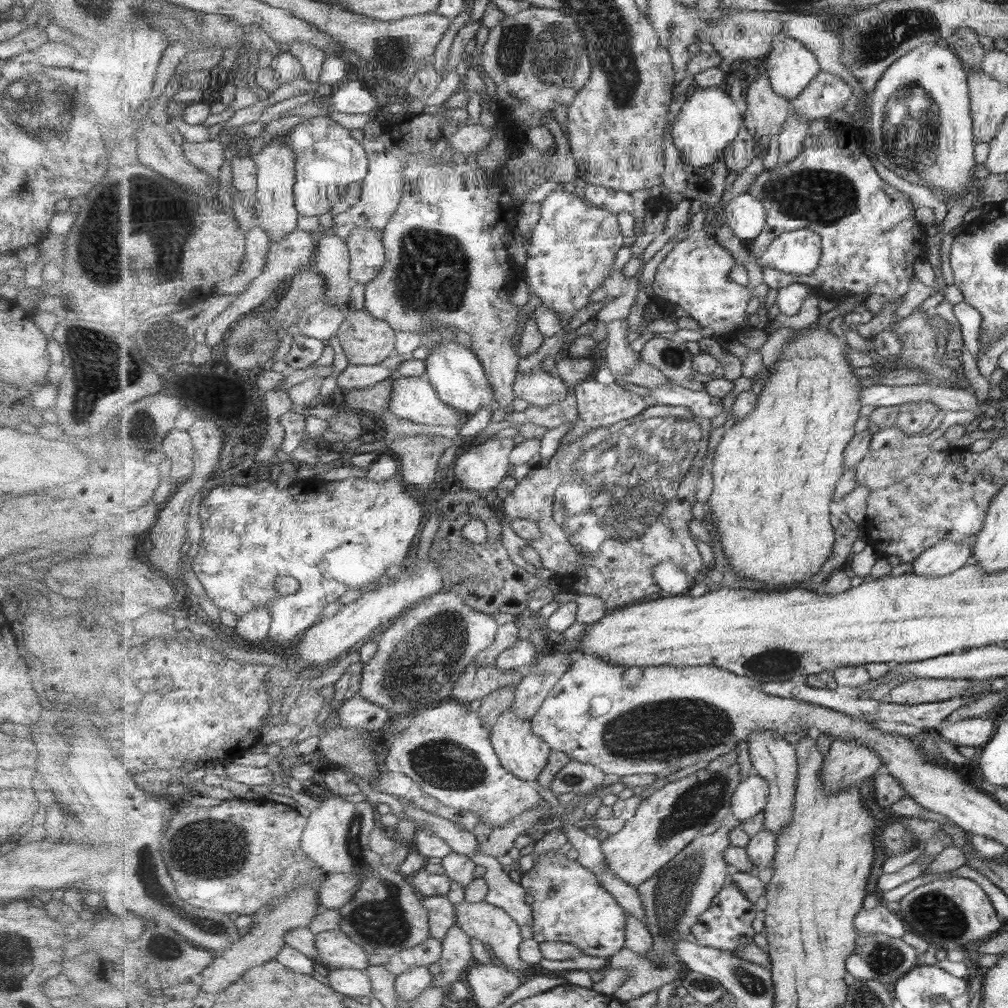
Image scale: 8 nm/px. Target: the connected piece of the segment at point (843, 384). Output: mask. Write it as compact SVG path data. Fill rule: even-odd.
M819 321L811 323L808 327L797 329L799 335L793 337L782 348L774 369L769 373L769 378L763 383L763 389L760 392L757 407L745 417L741 417L723 436L722 440L716 447L713 461L710 463L710 471L713 474L713 492L709 496L709 514L706 518L711 523L712 530L717 531L721 548L727 557L727 562L735 568L737 574L741 574L743 578L753 578L771 586L779 586L779 584L789 584L789 582L799 582L799 580L807 580L811 576L815 576L821 568L828 563L832 557L832 548L836 546L835 530L831 526L831 502L833 502L833 494L837 488L837 482L843 474L843 452L849 447L850 441L857 435L857 420L861 414L861 377L855 374L855 366L847 361L847 348L849 344L845 338L841 339L835 336L827 324L819 324Z

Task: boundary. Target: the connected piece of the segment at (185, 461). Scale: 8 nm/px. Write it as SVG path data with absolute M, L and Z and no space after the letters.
M173 430L167 437L165 437L160 446L163 450L163 456L169 458L173 464L171 470L172 482L177 483L177 486L189 476L193 474L193 450L194 441L187 431Z

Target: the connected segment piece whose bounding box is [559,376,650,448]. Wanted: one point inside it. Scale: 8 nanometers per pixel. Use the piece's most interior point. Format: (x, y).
(601, 405)

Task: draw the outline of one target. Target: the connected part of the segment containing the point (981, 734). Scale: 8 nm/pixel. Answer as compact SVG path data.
M974 717L944 724L938 730L943 740L956 747L963 745L980 748L983 748L993 738L995 731L995 721Z

